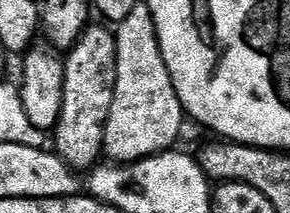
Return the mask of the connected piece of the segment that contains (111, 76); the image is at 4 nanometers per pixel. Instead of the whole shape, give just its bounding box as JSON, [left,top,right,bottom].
[53,25,117,173]

